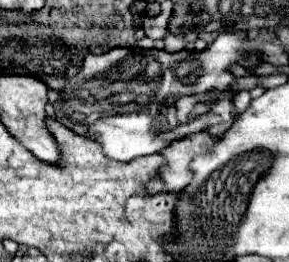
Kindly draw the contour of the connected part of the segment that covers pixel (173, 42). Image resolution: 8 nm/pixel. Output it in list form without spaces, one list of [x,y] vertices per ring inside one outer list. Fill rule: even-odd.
[[[167,34],[164,38],[164,50],[169,53],[176,53],[184,49],[184,34]]]

